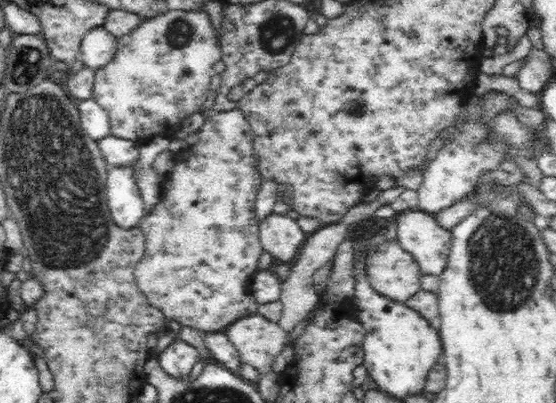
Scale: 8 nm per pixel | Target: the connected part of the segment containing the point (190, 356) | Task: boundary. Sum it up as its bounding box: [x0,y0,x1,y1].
[158,340,201,379]

